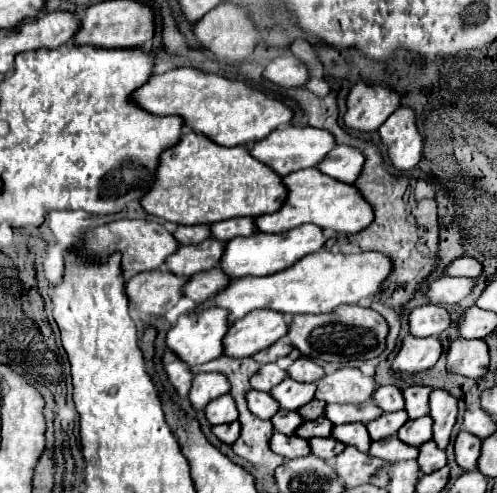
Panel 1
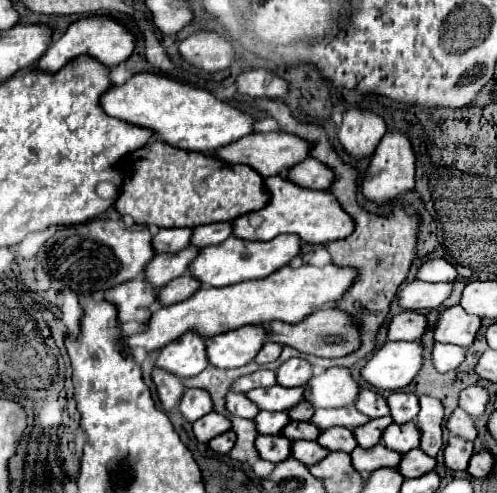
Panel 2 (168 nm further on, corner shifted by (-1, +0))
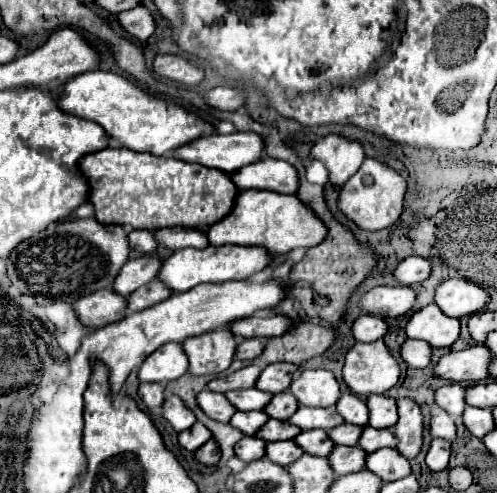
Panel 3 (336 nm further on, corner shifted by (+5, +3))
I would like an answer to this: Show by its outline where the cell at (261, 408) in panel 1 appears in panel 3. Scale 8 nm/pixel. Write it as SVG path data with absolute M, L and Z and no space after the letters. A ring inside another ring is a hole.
M203 390L201 394L197 394L197 402L207 416L211 416L213 420L219 420L219 422L229 422L229 418L235 414L235 410L233 410L233 406L229 406L229 400L225 398L225 394Z

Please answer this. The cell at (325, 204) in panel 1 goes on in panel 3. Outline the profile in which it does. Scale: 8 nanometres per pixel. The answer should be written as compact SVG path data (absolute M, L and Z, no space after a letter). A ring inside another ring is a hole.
M245 190L239 192L233 212L209 228L207 238L213 246L263 246L271 254L285 254L299 246L317 246L325 240L325 234L325 222L321 222L321 218L317 218L297 196L277 194L271 190Z

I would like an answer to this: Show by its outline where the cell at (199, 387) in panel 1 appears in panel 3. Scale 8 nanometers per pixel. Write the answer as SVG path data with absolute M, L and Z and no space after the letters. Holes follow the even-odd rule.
M167 396L165 398L165 404L163 404L163 416L171 422L171 426L177 430L177 432L183 432L187 430L189 426L195 424L195 414L193 410L179 398L179 396Z

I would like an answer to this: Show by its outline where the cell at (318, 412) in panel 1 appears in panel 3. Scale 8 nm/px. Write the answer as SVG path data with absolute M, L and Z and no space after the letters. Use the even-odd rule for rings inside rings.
M281 392L271 398L269 406L265 406L265 412L277 420L289 420L297 412L297 408L299 408L299 402L293 398L293 394Z

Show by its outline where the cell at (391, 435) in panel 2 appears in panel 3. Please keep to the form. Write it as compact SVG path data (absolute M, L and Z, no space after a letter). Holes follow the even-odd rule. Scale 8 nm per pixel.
M365 426L361 438L359 438L359 446L371 454L379 448L397 448L397 438L393 438L393 430L385 428L385 430L377 430L371 426Z

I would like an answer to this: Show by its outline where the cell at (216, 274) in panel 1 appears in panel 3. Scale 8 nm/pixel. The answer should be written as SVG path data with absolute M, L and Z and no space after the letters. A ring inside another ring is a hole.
M151 280L147 286L137 288L137 290L127 298L129 310L131 310L131 312L139 312L139 310L151 308L151 306L163 302L165 298L169 298L171 294L173 294L173 290L169 290L169 286L161 286L161 282Z

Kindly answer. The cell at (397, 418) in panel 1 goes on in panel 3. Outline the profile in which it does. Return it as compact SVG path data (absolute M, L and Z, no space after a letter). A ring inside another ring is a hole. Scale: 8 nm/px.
M347 422L329 430L329 438L335 442L335 444L343 444L343 446L357 446L357 438L361 438L361 430L365 426L349 426Z

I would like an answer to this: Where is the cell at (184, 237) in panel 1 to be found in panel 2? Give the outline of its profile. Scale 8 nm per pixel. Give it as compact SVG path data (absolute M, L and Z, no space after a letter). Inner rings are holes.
M159 229L153 235L155 253L177 253L185 249L191 239L191 229Z

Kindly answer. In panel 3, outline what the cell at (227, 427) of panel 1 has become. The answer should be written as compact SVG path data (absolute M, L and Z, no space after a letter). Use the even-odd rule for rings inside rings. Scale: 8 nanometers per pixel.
M211 438L209 442L205 442L197 452L195 452L195 458L203 464L217 464L219 458L221 458L221 452L219 452L219 446L217 446L217 440Z

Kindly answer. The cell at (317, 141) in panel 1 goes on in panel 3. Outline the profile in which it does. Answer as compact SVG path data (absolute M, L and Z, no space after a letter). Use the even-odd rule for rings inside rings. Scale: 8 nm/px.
M253 132L209 134L197 142L181 146L173 156L185 162L197 162L223 172L237 172L243 166L259 162L265 154L265 140Z

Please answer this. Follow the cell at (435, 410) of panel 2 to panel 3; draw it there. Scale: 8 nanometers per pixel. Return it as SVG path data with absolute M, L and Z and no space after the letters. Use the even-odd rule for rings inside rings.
M399 398L397 408L399 408L399 422L393 428L397 436L397 450L411 460L421 452L423 446L423 432L425 432L423 410L411 398Z

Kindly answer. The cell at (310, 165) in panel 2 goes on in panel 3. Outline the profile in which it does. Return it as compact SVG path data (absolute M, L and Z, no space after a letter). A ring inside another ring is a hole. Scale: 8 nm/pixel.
M263 158L253 166L241 168L237 174L231 174L231 180L239 190L273 190L279 194L295 194L299 186L297 168L285 160Z

